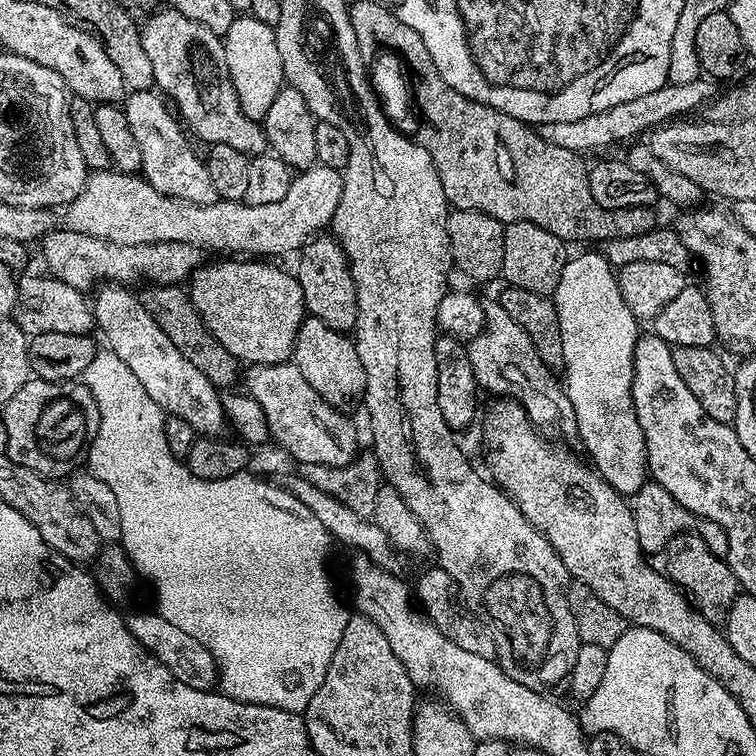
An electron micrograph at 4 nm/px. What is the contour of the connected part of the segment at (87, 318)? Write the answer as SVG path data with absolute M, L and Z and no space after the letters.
M21 275L16 282L16 301L11 319L27 336L38 334L82 334L89 335L94 328L94 317L89 297L81 289L66 286L66 282L54 277Z

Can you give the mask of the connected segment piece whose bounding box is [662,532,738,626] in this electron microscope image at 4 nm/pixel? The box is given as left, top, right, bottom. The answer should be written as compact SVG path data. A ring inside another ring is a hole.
M683 532L670 538L666 549L668 561L662 565L669 580L699 608L701 614L717 626L723 625L728 618L728 607L736 600L738 585L734 570L730 570L727 559L716 556L710 546L693 532Z

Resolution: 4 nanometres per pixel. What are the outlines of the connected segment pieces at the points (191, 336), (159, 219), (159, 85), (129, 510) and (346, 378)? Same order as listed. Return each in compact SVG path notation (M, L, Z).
M152 284L145 288L148 289L139 293L142 306L146 306L146 310L150 310L150 318L154 318L158 326L162 326L166 338L170 338L170 342L178 346L178 351L185 358L190 358L190 362L194 362L194 366L198 366L198 370L202 370L202 374L206 374L206 378L210 378L210 382L216 385L217 389L231 389L235 385L232 383L236 380L238 361L234 354L230 354L230 350L226 350L226 346L222 346L222 342L209 334L198 310L194 310L187 291L175 284Z
M315 163L312 167L293 175L290 190L286 190L286 194L279 202L270 202L266 206L250 206L238 200L217 198L213 204L191 204L154 190L154 186L150 186L150 182L140 174L115 170L92 172L84 181L84 191L63 205L62 224L63 227L75 232L122 246L186 242L204 250L214 248L218 254L247 254L252 258L276 258L272 256L280 256L283 252L299 253L313 236L323 233L331 225L334 210L338 210L338 202L342 198L343 185L344 177L341 169Z
M167 6L153 11L148 18L148 21L143 21L140 24L140 37L142 46L146 49L146 55L150 58L150 66L154 66L155 87L171 101L174 108L174 103L176 103L175 111L190 132L190 127L192 127L191 135L197 141L199 141L198 139L205 140L205 145L208 146L225 144L234 146L234 150L242 150L249 154L263 153L266 148L264 129L257 121L252 120L244 113L238 102L238 94L234 94L234 82L230 82L230 70L226 66L226 50L223 39L215 36L210 30L206 30L206 26L194 22L194 18L186 18L186 14L178 14Z
M111 350L97 351L94 362L86 366L82 382L94 394L94 402L98 402L98 414L100 415L100 425L98 434L92 440L92 444L87 450L87 467L92 475L97 476L110 490L114 490L114 498L118 502L118 511L122 514L122 534L119 543L132 560L132 566L141 577L144 576L152 583L152 588L156 591L155 611L159 612L166 622L178 626L178 630L186 630L202 646L206 648L214 658L216 671L218 673L218 688L221 693L238 702L247 704L261 704L270 706L278 710L286 710L297 714L303 713L304 708L314 698L318 686L322 686L322 678L326 678L326 670L330 666L330 658L334 658L334 650L338 650L338 642L342 642L342 630L346 626L348 616L342 605L336 601L336 596L332 593L332 584L328 581L328 544L330 537L327 530L318 522L318 518L310 510L298 502L286 490L274 486L267 479L259 480L256 476L241 474L222 478L221 480L203 480L198 478L183 459L178 458L166 442L164 433L164 421L166 413L146 394L146 389L142 387L142 382L134 378L130 366L118 358Z
M305 315L302 326L298 330L298 338L294 342L292 360L302 370L302 378L322 394L330 406L341 410L347 409L347 404L352 404L361 399L366 386L366 370L362 370L362 361L358 359L356 341L351 335L330 330L326 322L318 318Z

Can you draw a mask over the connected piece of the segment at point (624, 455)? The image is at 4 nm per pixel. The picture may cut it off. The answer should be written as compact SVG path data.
M603 251L573 255L564 263L554 303L562 326L562 376L576 415L575 435L584 443L591 467L614 491L631 498L649 479L648 455L632 401L638 321L622 298L617 275Z

